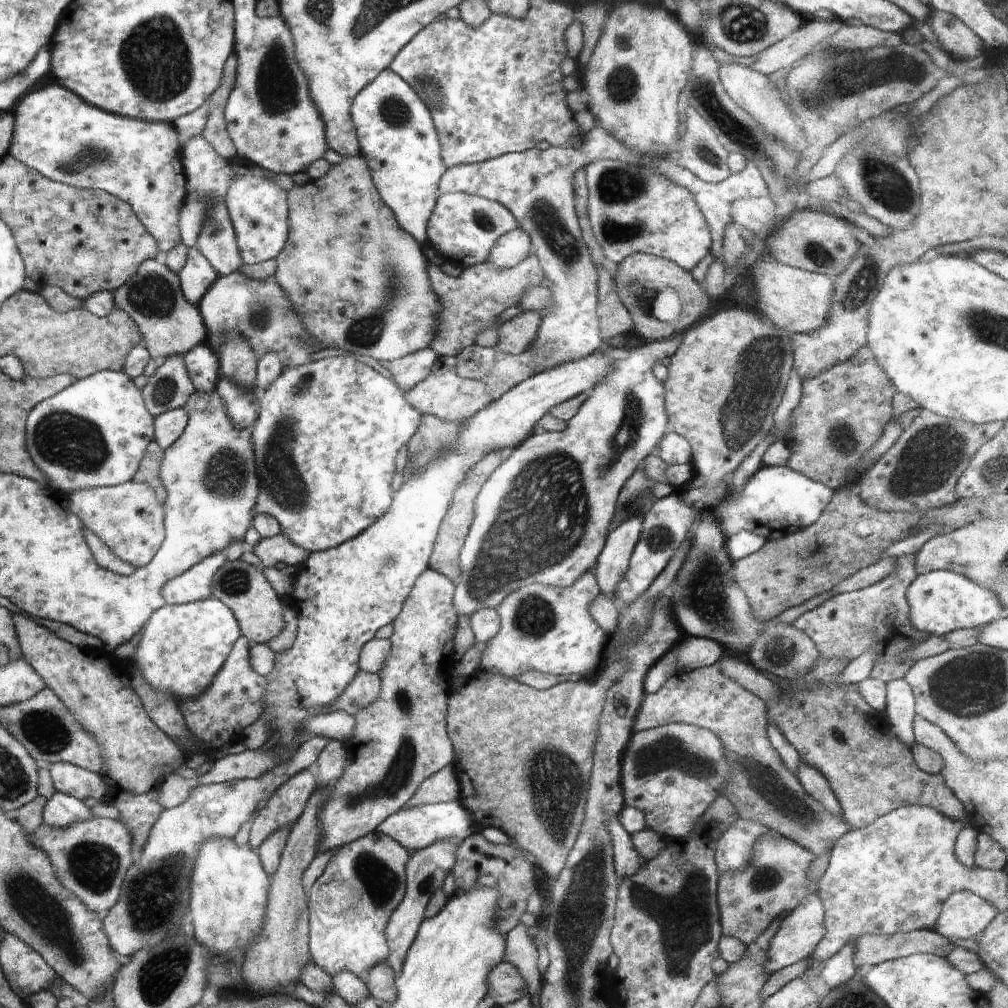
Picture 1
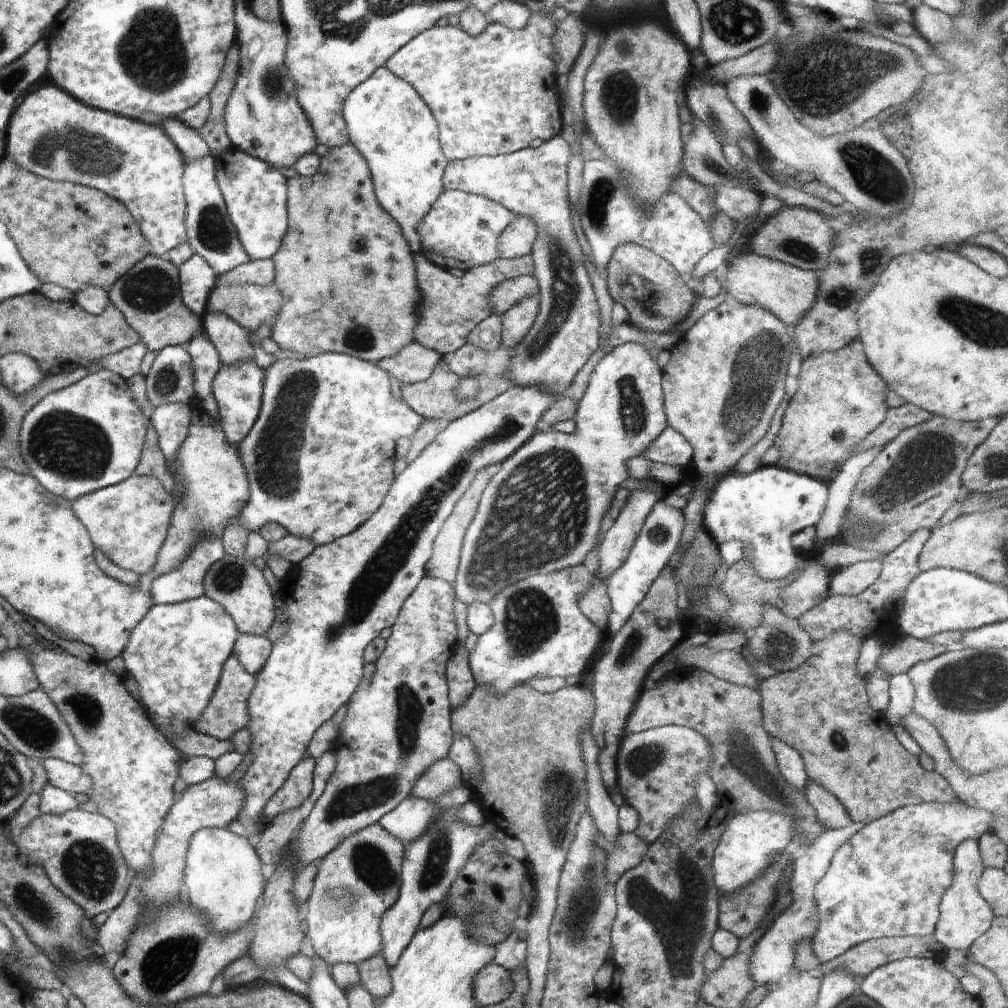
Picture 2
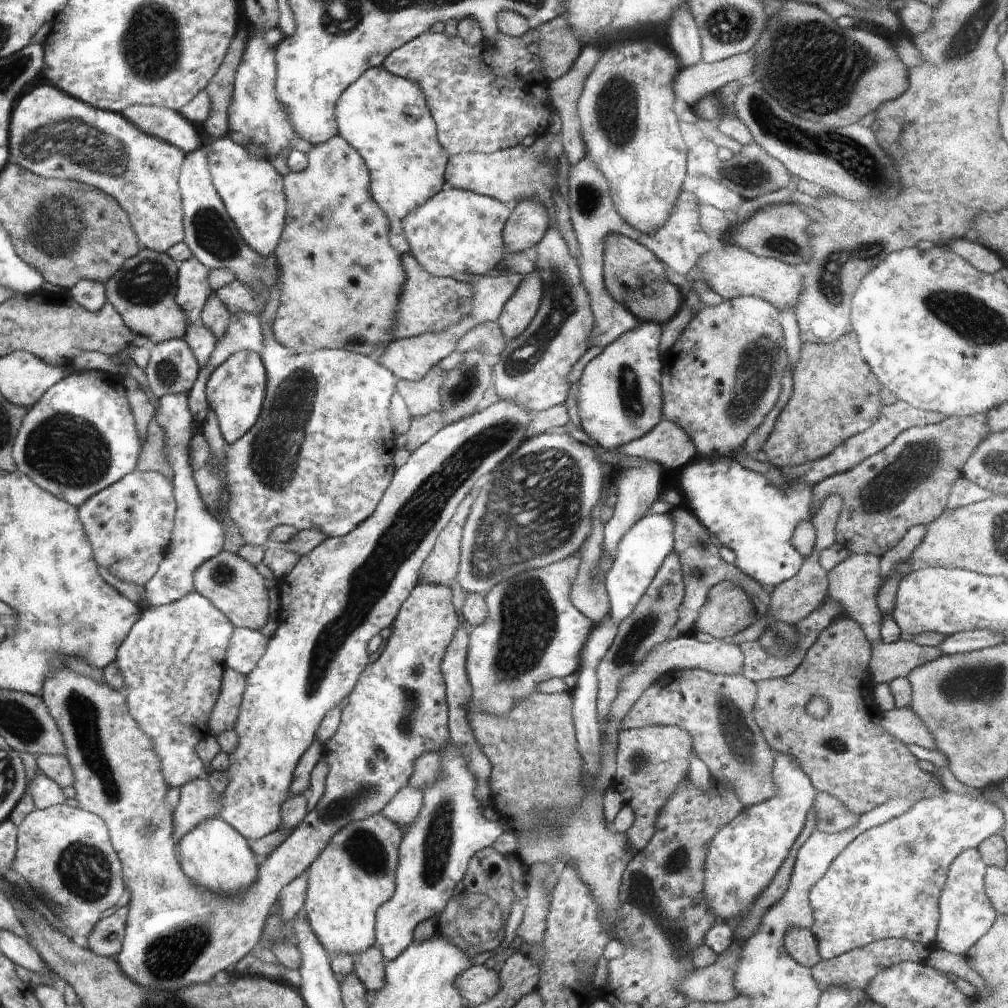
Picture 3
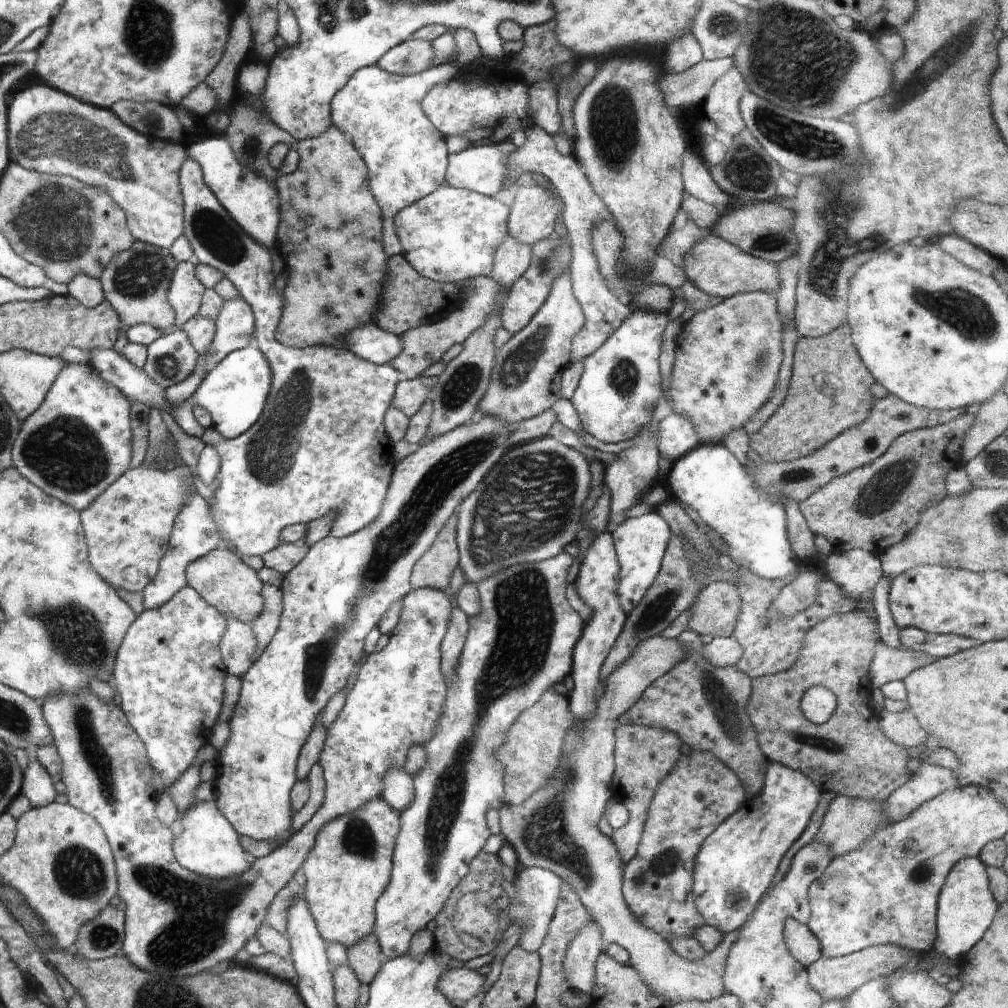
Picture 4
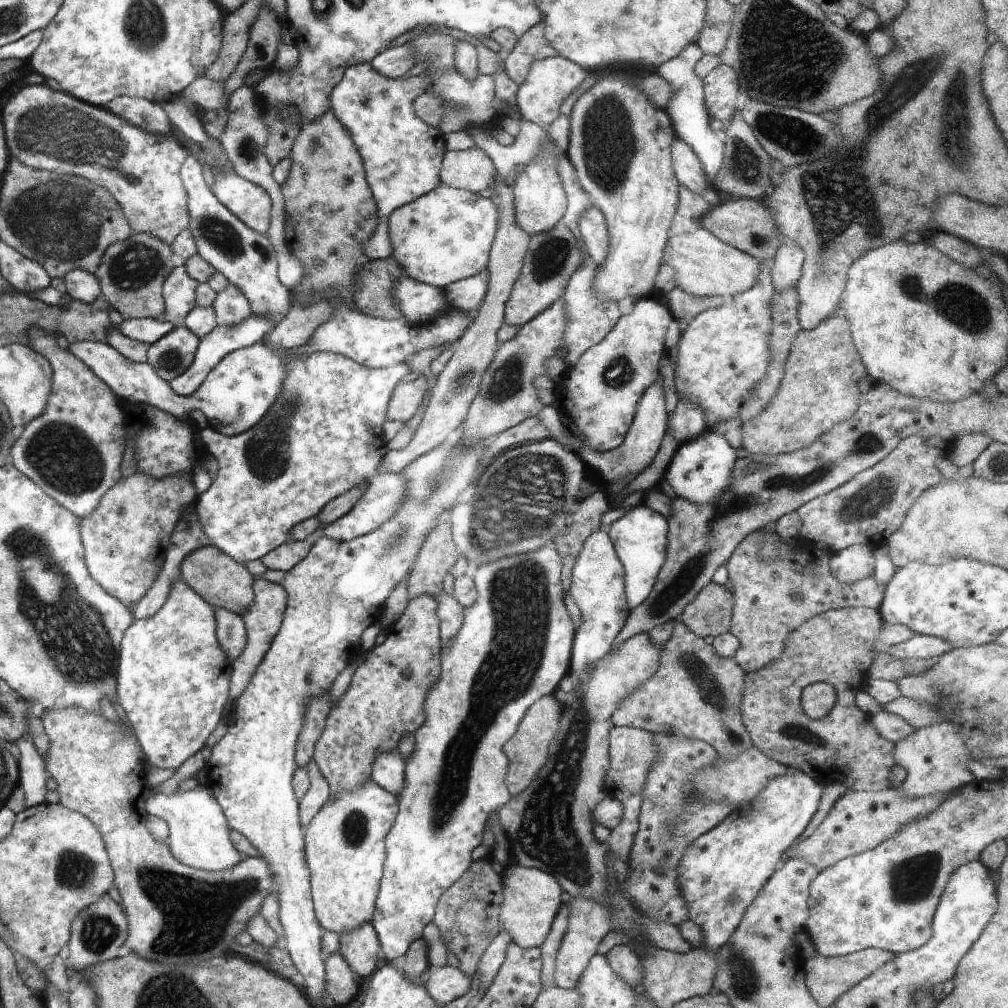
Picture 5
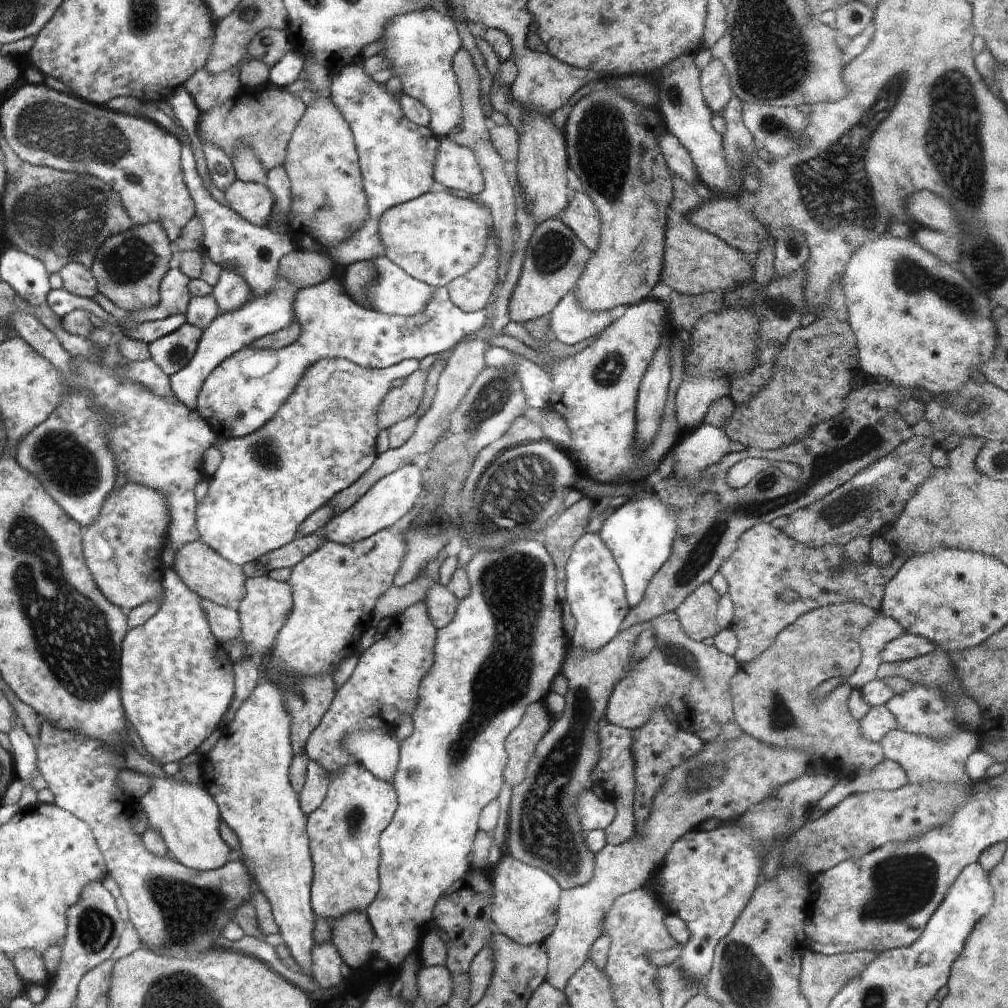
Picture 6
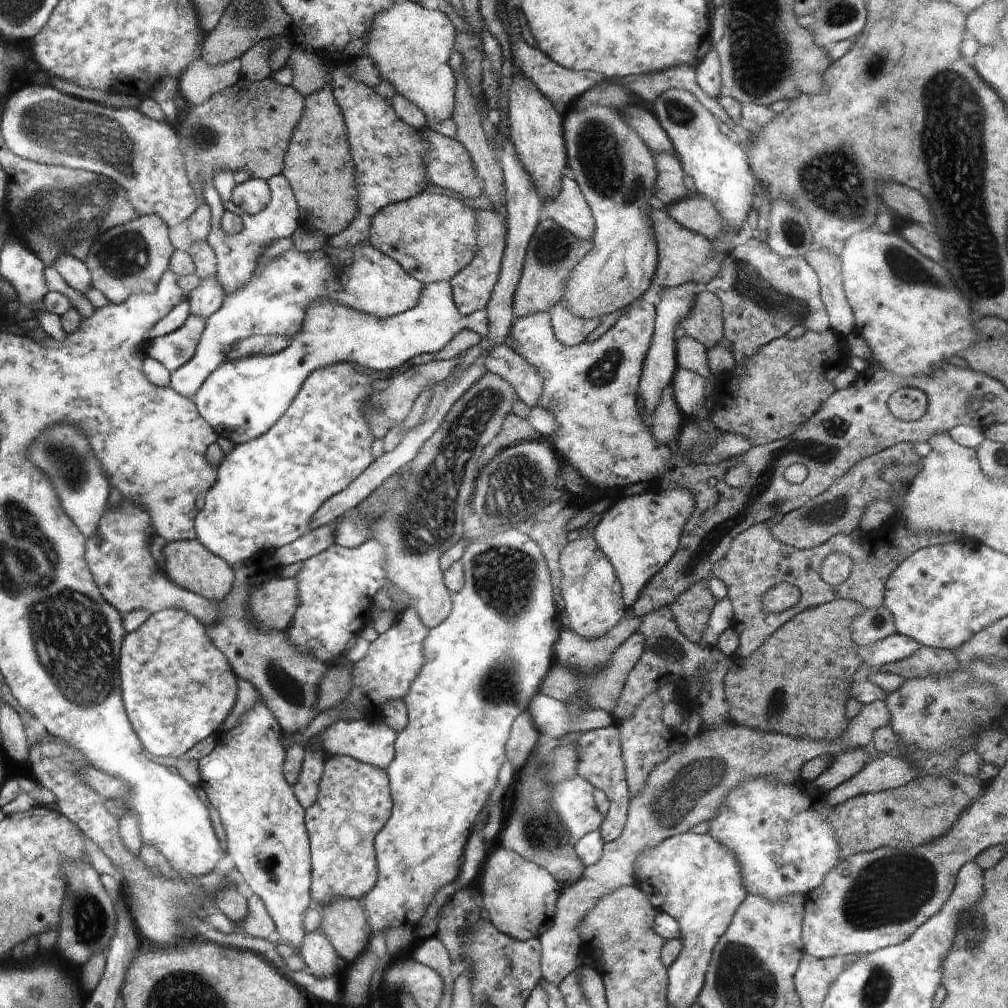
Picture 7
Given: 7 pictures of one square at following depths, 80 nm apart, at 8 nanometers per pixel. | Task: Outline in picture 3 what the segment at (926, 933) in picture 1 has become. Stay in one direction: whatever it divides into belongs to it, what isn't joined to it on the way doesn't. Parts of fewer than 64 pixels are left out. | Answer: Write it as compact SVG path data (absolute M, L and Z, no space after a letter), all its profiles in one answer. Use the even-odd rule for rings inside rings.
M888 937L841 954L832 960L821 960L810 969L810 972L821 989L838 983L849 989L864 990L867 987L868 981L872 980L873 976L879 975L879 972L882 972L885 968L904 961L926 962L930 953L936 949L935 943L923 945L908 939Z

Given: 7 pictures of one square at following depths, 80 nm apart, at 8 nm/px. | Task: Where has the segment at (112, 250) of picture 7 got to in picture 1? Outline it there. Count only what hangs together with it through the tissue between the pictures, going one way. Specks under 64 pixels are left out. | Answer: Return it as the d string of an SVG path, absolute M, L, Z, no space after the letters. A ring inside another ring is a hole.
M148 259L140 266L136 276L113 294L115 306L132 316L140 328L144 346L152 359L165 361L169 357L182 357L206 342L207 325L202 312L186 300L182 288L178 292L178 277L168 265Z

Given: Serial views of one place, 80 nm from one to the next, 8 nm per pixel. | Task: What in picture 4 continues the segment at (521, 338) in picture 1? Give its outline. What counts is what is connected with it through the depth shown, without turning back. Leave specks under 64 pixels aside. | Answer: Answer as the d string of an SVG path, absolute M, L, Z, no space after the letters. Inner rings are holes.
M555 235L531 247L530 266L509 288L509 293L501 306L501 328L506 328L508 332L516 334L530 322L530 319L547 300L554 279L569 266L570 253L570 246L565 245Z

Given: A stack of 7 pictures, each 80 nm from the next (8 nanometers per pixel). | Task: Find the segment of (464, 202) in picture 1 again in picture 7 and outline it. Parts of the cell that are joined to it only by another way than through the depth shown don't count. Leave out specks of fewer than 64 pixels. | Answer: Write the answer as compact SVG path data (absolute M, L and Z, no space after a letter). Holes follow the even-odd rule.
M420 193L381 208L370 225L370 246L394 259L421 283L449 281L472 262L477 251L475 210L444 194Z

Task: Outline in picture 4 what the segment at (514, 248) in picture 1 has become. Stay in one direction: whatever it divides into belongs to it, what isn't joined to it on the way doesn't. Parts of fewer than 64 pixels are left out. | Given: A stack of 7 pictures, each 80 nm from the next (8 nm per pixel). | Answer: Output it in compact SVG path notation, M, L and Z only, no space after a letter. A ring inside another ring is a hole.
M537 184L517 186L513 206L507 218L507 234L519 243L534 246L554 236L554 222L561 212L562 204Z

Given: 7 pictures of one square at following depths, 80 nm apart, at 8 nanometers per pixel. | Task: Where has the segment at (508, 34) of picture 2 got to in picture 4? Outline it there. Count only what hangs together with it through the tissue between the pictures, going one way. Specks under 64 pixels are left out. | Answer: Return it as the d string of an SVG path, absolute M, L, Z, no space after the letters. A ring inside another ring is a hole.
M410 39L391 48L377 62L382 70L395 75L415 75L436 67L434 47L424 39ZM514 54L504 60L502 69L495 69L491 61L480 56L472 66L464 68L462 76L435 84L422 98L422 110L447 140L449 136L460 136L468 148L483 147L510 140L516 130L534 126L535 118L529 103L530 82L523 79L521 60L512 59Z

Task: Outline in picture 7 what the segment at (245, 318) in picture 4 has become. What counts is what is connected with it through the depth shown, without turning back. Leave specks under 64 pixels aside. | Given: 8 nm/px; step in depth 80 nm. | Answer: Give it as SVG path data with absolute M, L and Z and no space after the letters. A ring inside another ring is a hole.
M280 173L279 175L271 176L266 182L271 190L271 199L268 201L266 208L262 209L262 212L250 216L250 214L242 212L242 209L238 208L232 200L221 200L212 180L208 181L204 177L201 178L202 196L210 208L211 215L210 228L206 241L215 252L217 260L215 277L222 289L224 297L238 293L248 284L248 281L253 276L255 264L261 250L267 242L270 242L272 239L292 236L294 230L299 231L298 205L288 179ZM225 210L231 211L242 218L244 230L240 235L229 237L223 233L223 230L220 230L220 218L222 218Z

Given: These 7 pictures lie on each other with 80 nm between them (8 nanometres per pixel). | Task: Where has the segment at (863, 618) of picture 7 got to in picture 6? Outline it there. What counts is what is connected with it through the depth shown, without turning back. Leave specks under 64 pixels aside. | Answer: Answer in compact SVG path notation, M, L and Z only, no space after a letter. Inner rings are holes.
M878 611L874 622L864 629L860 635L861 663L856 667L852 676L847 678L853 689L864 687L867 682L878 678L879 666L884 662L882 655L889 642L901 637L905 630L893 618Z

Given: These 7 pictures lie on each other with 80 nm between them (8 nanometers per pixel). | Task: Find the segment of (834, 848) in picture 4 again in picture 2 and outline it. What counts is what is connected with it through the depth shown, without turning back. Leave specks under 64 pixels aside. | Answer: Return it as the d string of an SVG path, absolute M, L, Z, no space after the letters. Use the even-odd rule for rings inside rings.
M807 780L805 797L814 807L817 819L828 829L841 829L848 826L851 818L848 816L842 803L830 794L820 783Z

